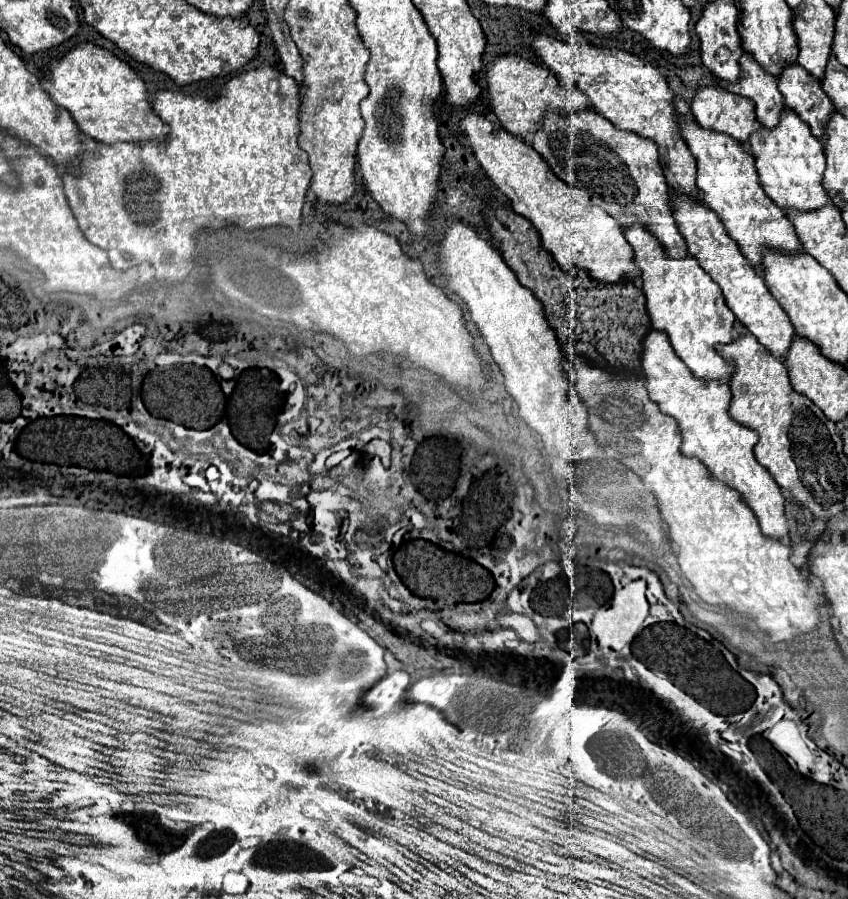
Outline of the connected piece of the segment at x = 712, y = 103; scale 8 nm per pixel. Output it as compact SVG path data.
M720 85L698 87L692 99L692 113L702 127L728 133L738 141L746 141L760 127L752 101Z

